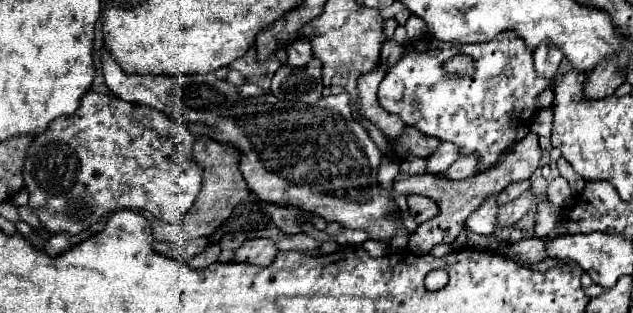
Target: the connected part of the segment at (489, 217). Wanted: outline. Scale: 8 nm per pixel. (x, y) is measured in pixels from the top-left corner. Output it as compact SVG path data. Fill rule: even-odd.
M490 199L482 203L482 207L466 219L466 227L470 227L478 235L490 237L494 235L494 229L496 229L496 215L498 215L498 203L496 199Z

